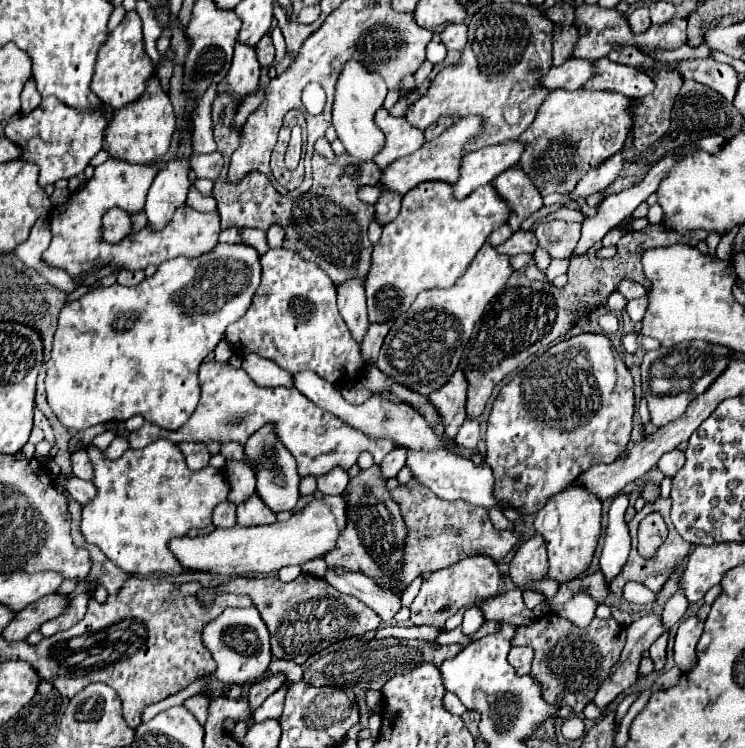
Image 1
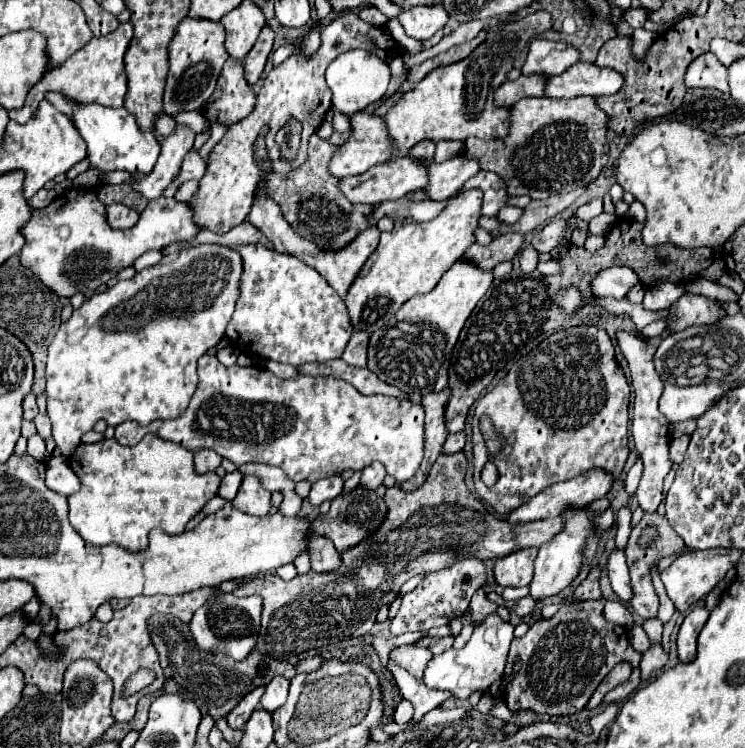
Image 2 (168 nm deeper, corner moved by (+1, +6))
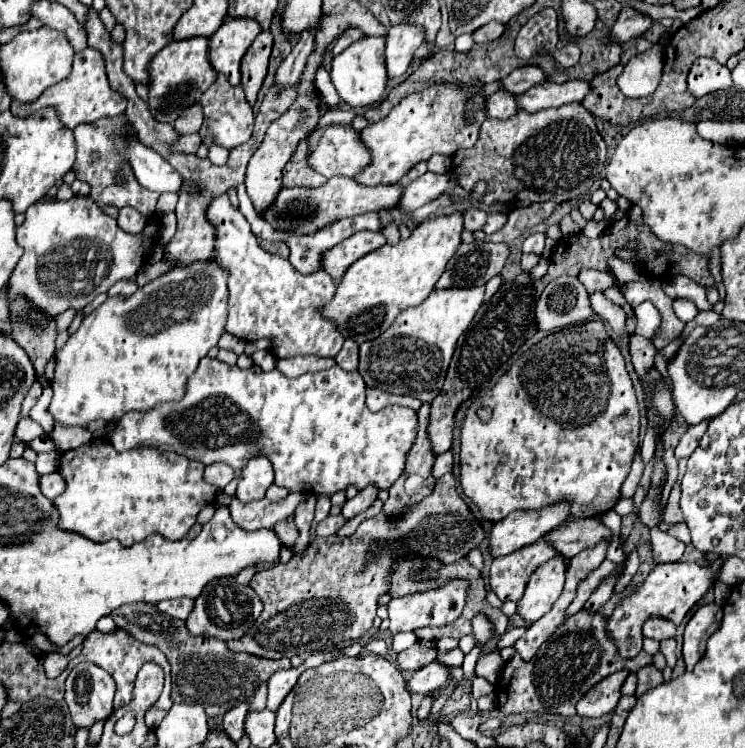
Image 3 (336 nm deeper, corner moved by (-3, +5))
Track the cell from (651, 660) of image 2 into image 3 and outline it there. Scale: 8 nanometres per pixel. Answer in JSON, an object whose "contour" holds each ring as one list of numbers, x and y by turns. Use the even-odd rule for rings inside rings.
{"contour":[[649,664,645,668,641,668,637,672,637,678,639,678,639,684,637,684,637,696,641,696,643,692,647,692,649,688,655,688,663,682,663,676,661,676,661,670,655,666,655,664]]}

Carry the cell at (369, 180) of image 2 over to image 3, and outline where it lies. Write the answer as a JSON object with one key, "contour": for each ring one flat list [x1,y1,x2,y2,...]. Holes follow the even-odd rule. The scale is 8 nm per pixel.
{"contour":[[333,176,321,188,281,188,275,204,263,214,263,218,277,230,313,234,321,230,327,222,357,216,365,212,377,212,381,208,393,208,399,204,403,194,403,184,395,186,361,186,355,178]]}

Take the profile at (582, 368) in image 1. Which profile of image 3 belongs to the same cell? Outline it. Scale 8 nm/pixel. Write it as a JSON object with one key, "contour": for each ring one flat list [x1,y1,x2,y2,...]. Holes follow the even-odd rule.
{"contour":[[591,320,581,326,571,326,571,328,553,332,547,338,543,338,539,344,535,344,531,350,527,350,523,356,517,358,517,362,481,398,481,406,489,406,493,410,493,416,489,422,481,422,477,418,477,410,473,406,467,410,467,416,465,416,465,422,461,428,459,464,461,464,461,488,479,506,485,520,497,522,515,510,535,510,535,508,543,508,547,504,559,502,563,498,577,500,577,518,591,518,591,516,603,514,617,504,619,488,631,470,631,462,633,462,633,456,635,456,637,444,639,444,639,406,637,406,637,398,635,398,635,390,633,390,631,378,629,378,629,372,625,370,625,360,621,356,621,350,609,338,601,320]]}

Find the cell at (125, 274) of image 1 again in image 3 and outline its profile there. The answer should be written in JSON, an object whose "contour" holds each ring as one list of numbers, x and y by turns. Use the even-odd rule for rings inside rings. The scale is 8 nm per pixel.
{"contour":[[119,280,117,284,113,284,111,288,109,288,109,296,115,296,115,294,119,294,119,296,129,296,129,294,133,294,137,290,137,282,135,280]]}

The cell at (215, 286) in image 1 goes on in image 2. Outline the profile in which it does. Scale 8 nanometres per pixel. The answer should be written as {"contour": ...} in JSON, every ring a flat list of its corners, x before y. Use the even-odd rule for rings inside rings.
{"contour":[[197,245,191,249,183,249,171,255,165,255,157,265,139,271,129,281,119,281,117,285,109,287,107,291,93,295,89,301,85,301,79,309,73,311,71,319,63,323,55,335,55,339,49,345,49,357,47,357,47,415,53,423,53,439,61,453,69,457,73,449,81,443,81,435,91,431,95,421,103,419,107,425,117,427,119,423,131,419,141,425,149,425,155,419,171,419,179,417,185,411,185,405,189,405,189,397,193,397,193,389,197,389,197,359,211,347,215,347,221,337,225,335,225,327,233,315,235,303,237,303,237,289,239,289,239,277,241,277,241,257,233,253,229,247,223,245]]}

